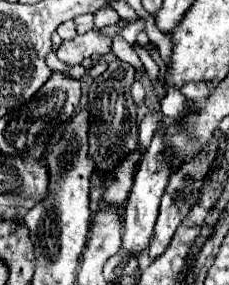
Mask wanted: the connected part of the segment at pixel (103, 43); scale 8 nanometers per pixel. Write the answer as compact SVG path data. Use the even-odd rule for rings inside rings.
M91 29L85 35L77 35L75 39L63 41L55 53L63 63L77 65L77 63L81 63L85 57L89 57L93 53L107 55L109 47L111 47L111 39L103 37L97 29Z

